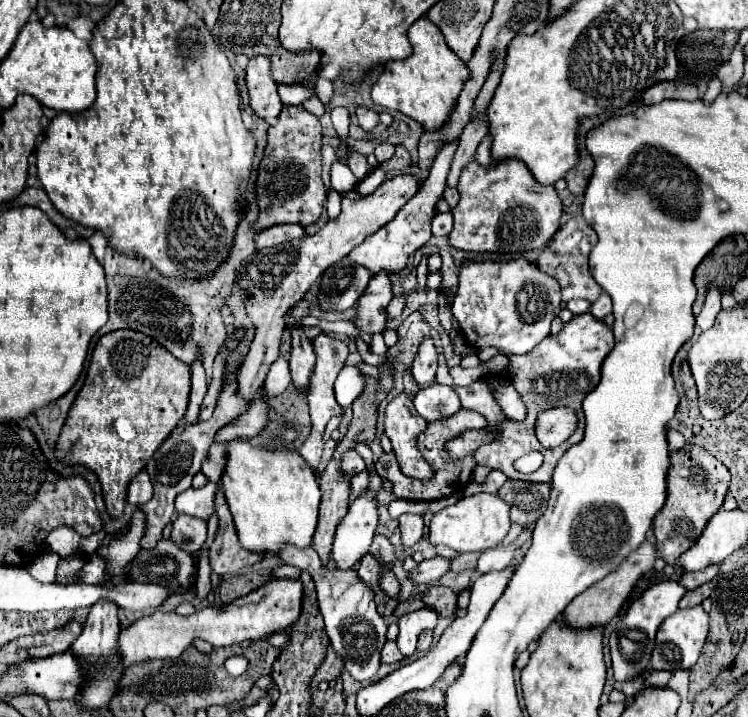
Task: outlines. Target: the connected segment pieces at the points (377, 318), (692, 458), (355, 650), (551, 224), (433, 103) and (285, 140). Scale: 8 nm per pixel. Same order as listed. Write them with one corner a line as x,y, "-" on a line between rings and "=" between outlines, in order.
377,272
365,294
361,296
361,306
359,306
359,314
355,318
355,326
375,334
375,332
383,332
385,324
387,324
387,316
385,316
385,306
391,302
393,298
393,286
391,286
391,278
387,272
=
689,444
683,450
673,452
671,464
673,466
667,474
669,496
665,506
657,512
653,520
657,550
667,564
675,562
683,552
687,552
695,544
695,540
707,526
707,520
723,506
731,482
731,474
727,472
727,468
701,446
=
283,548
279,558
285,564
297,566
299,570
307,570
317,588
317,600
321,614
325,618
325,632
331,640
333,650
343,660
345,670
359,682
371,682
381,666
381,650
387,642
387,624
383,616
377,612
377,604
373,600
375,592
369,584
363,584
355,568
339,570
339,568
323,568
317,552
313,548
=
505,158
489,166
469,162
457,184
461,200
451,210
455,226
449,244
459,250
533,250
545,246
559,230
563,204
553,186
543,186
517,158
=
417,20
411,26
411,46
413,54
409,58
385,62
383,72
373,84
373,102
411,116
421,122
423,128
435,128
435,124
443,124
443,116
451,112
455,92
459,92
459,84
463,84
463,74
467,74
467,64
451,52
441,30
431,20
=
283,106
277,124
269,126
269,144
261,160
257,188
259,188
259,218
257,228
279,222
297,222
303,226
319,220
327,192
321,180
321,122
303,106

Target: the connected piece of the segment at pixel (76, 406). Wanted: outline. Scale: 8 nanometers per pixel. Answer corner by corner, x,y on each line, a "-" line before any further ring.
115,330
99,338
85,384
73,402
55,458
63,464
81,464
97,474
111,518
123,514
127,484
145,468
163,440
185,416
191,390
191,368
149,336
133,330

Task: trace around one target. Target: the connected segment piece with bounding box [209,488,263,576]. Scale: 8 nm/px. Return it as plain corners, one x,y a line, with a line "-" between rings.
221,488
215,492
215,510
219,514
219,532
215,542
209,548
209,560
211,560
213,572
219,576
225,576
225,574
237,572
243,566
263,560
263,556
255,556
255,552
247,552
245,548
241,548
235,526
233,526
233,518

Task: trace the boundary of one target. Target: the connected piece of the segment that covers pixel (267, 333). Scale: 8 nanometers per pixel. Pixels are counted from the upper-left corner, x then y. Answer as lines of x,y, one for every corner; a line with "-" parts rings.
399,174
385,180
373,194
363,200
351,200
343,196
341,214
337,220
327,222
317,234
305,236
303,240
293,240
275,248
265,248
255,252
239,270
237,286
251,292
247,302
247,314
255,322
257,334
251,342
249,354
243,360
239,370
237,390
241,398
251,402
253,394
263,386
269,366
279,358
279,342
285,330
285,312
287,308
305,296
305,292
313,286
313,282
325,272
327,266
345,258
355,246
359,246
367,236
371,236
377,228
391,222
397,212
417,194
421,178
417,174

